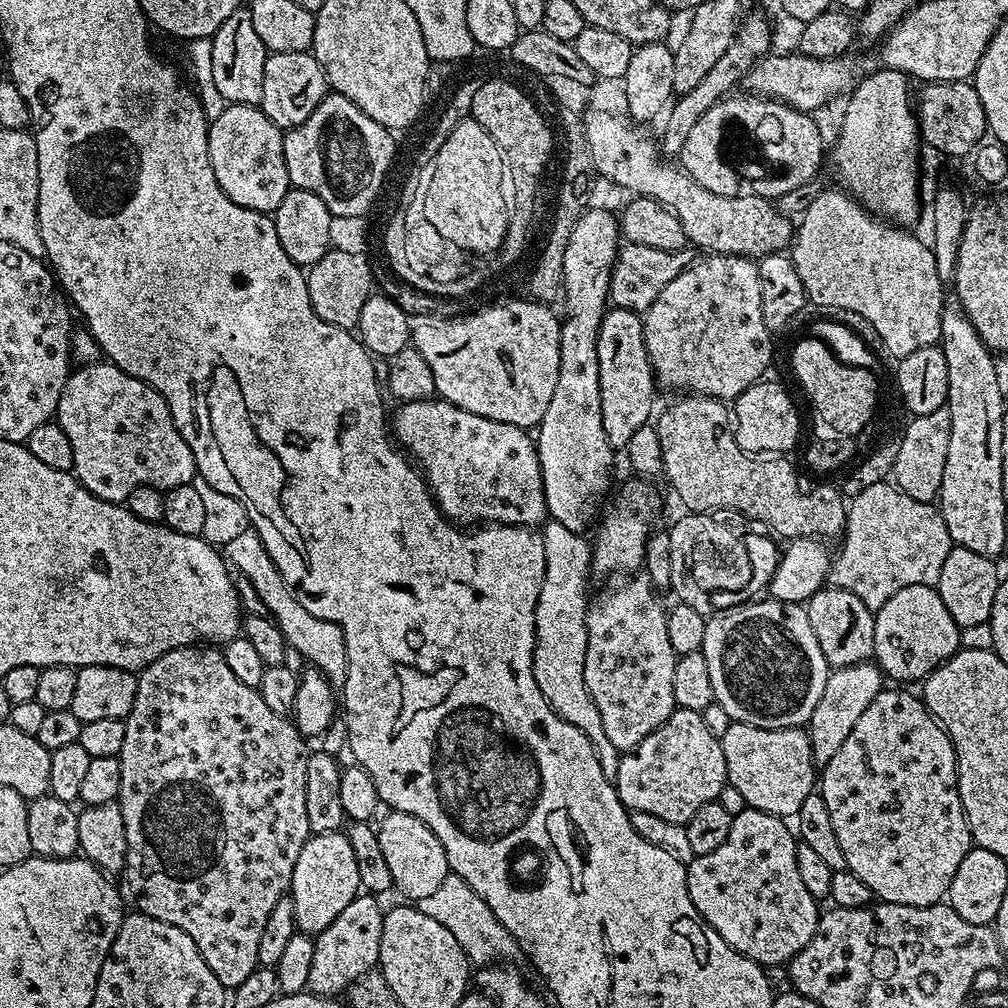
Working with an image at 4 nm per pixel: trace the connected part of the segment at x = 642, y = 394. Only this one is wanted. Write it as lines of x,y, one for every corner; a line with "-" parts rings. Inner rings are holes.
613,307
604,313
598,330
598,386
602,390
602,426
613,450
627,449
634,430
649,423
652,412
652,391
658,385
652,375
652,363
644,341
644,322
637,313

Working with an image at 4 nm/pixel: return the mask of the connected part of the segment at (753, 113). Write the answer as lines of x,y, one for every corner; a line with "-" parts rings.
729,94
698,118
694,130
680,144
679,163
698,186
706,186
710,194
723,196
767,196
777,198
803,186
816,176
820,163
826,160
824,136
813,117
807,112
781,104
779,100
766,100
763,96

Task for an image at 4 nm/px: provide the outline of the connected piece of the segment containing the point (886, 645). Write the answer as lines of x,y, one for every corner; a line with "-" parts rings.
910,585
894,593
875,614
873,657
877,667
891,680
900,684
923,681
940,664
944,664
961,647
961,629
950,617
942,602
939,591
934,586

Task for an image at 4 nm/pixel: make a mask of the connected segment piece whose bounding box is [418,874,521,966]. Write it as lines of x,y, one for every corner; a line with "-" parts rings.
449,874
442,878
442,886
438,886
438,890
433,890
427,898
419,900
418,907
422,914
434,918
434,922
446,926
446,930
454,934
458,946
462,946
473,965
500,966
521,955
518,942
510,934
510,930
506,930
506,926
502,926
502,922
494,918
494,910
490,910
490,906
486,906
486,902
482,902
482,898
474,894
474,890
470,890
461,876

